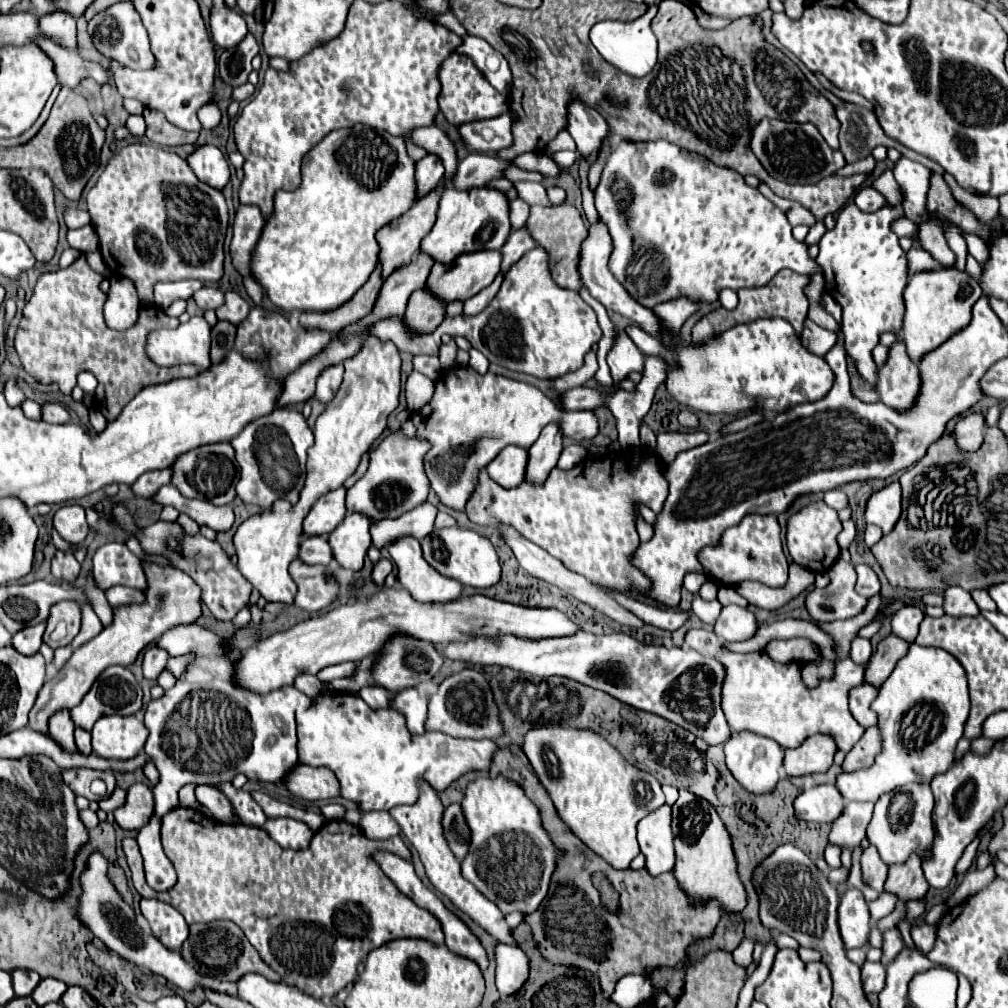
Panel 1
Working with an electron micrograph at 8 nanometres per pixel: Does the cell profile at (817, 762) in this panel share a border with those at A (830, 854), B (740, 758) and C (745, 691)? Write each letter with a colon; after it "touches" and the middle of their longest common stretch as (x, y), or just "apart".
A: apart
B: touches (782, 760)
C: touches (814, 734)

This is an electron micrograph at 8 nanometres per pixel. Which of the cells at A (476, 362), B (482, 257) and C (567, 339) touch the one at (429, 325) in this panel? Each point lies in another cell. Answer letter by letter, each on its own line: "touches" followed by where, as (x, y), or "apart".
A: apart
B: touches (435, 294)
C: touches (421, 332)

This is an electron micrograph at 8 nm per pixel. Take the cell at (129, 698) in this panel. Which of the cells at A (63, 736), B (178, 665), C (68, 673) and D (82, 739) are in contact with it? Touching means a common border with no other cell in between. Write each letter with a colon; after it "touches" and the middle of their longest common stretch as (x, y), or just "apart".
A: touches (71, 719)
B: apart
C: touches (95, 680)
D: touches (83, 728)

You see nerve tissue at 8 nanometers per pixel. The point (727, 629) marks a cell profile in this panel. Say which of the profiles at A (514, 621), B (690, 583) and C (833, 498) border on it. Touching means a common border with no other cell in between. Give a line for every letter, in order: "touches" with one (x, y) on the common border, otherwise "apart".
A: apart
B: apart
C: apart

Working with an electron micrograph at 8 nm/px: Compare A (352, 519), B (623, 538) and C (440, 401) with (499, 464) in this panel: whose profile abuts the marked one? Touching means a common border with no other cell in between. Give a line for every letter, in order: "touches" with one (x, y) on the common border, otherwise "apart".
A: apart
B: touches (499, 483)
C: touches (506, 447)

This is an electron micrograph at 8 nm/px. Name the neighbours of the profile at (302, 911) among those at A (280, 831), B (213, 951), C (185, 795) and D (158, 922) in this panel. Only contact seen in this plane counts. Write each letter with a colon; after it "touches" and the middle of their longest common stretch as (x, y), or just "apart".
A: touches (286, 847)
B: touches (247, 940)
C: touches (189, 808)
D: touches (171, 906)

